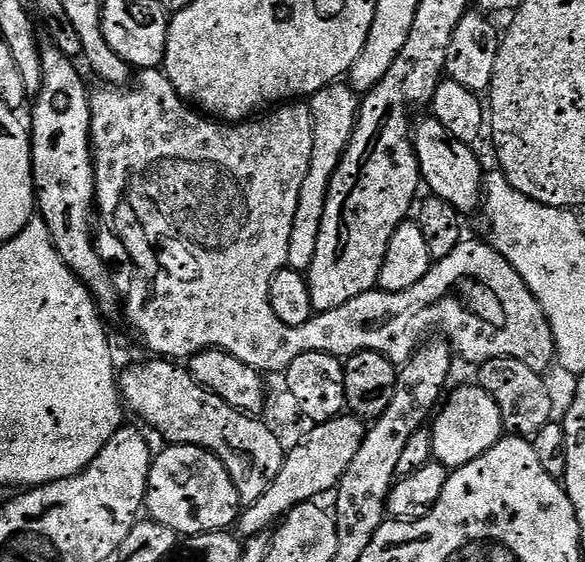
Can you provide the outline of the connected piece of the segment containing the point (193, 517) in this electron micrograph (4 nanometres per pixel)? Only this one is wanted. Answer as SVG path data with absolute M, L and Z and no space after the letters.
M169 444L162 454L158 453L149 469L149 487L145 493L144 509L149 510L148 517L154 522L171 528L179 536L196 536L213 531L228 531L236 523L243 507L239 500L239 492L235 492L235 484L231 484L231 476L227 476L227 468L203 446L178 446Z

